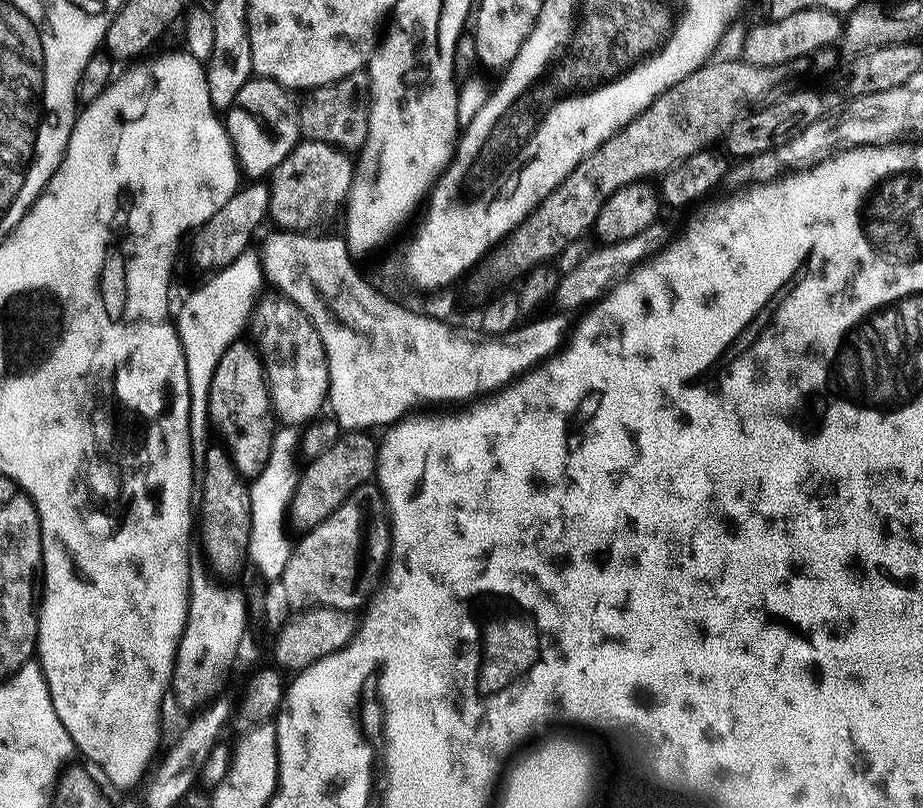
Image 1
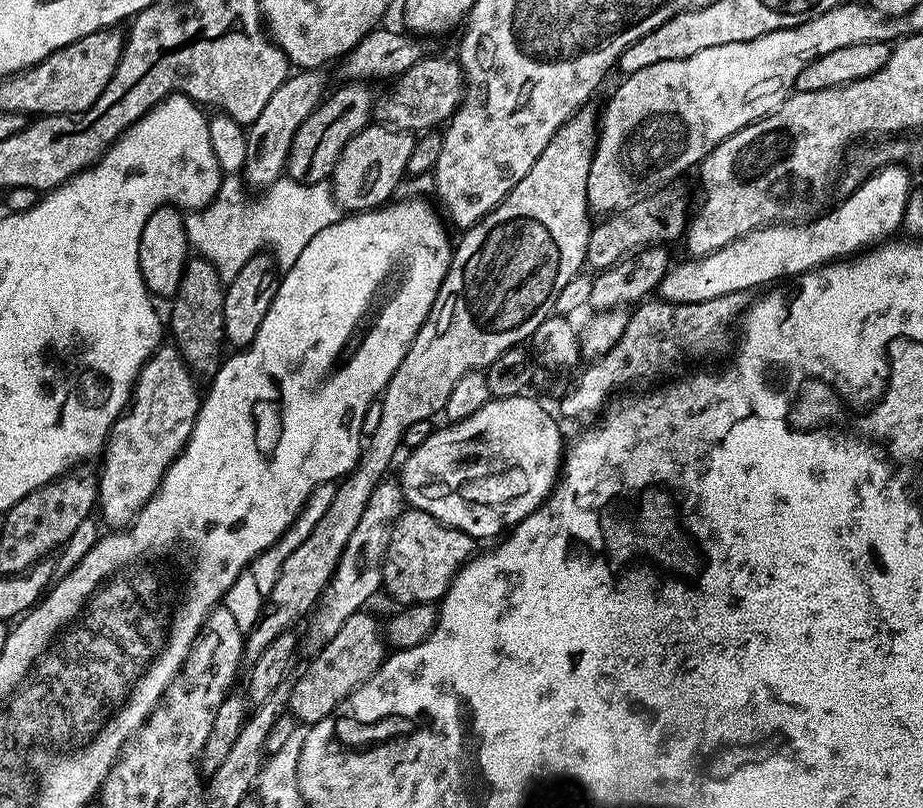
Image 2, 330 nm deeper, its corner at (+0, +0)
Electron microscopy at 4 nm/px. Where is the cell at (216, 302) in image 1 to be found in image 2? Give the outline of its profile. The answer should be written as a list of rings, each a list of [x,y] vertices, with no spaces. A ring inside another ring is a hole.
[[[281,178],[263,189],[257,200],[248,200],[243,187],[245,185],[239,179],[225,179],[211,202],[183,217],[189,245],[195,251],[197,248],[200,251],[197,253],[214,265],[225,282],[233,280],[238,270],[260,252],[275,256],[281,269],[294,266],[298,254],[306,250],[314,234],[342,219],[340,203],[327,183],[303,184],[291,178]]]

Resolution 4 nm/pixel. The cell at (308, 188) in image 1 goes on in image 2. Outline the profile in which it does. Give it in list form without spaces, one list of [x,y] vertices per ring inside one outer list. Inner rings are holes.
[[[379,122],[369,123],[368,127],[350,138],[330,177],[332,193],[336,195],[341,209],[355,214],[389,203],[397,195],[395,192],[400,179],[405,179],[407,162],[415,144],[413,133],[401,132]]]

